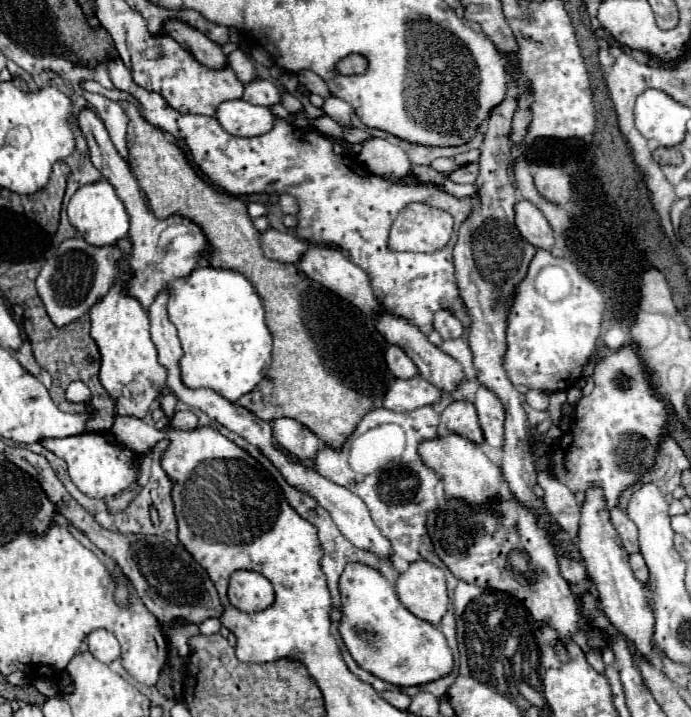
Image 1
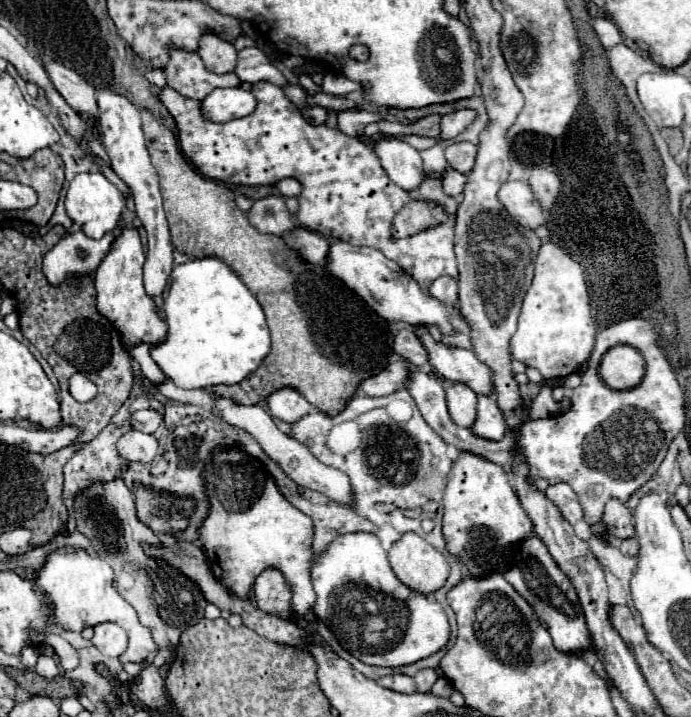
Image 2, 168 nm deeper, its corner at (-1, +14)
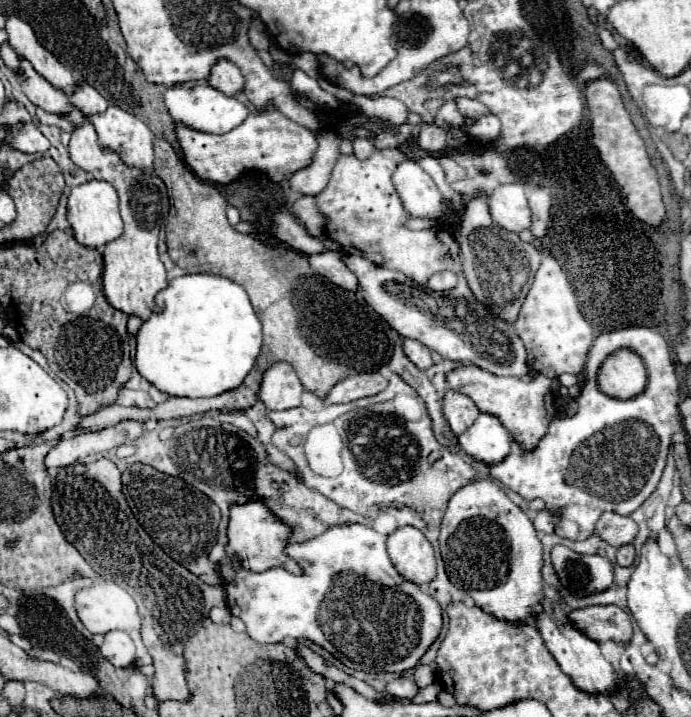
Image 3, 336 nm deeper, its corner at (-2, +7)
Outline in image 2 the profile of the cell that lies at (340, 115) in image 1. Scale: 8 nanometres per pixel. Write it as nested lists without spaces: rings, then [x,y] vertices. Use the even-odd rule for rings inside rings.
[[[346,110],[338,114],[338,128],[354,138],[364,136],[364,128],[370,122],[378,122],[382,120],[380,114],[372,114],[372,112],[354,112],[354,110]]]

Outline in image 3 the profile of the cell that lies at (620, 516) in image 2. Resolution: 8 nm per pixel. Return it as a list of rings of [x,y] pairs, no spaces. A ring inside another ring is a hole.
[[[603,513],[601,519],[595,525],[595,533],[609,545],[613,547],[621,547],[627,545],[635,539],[637,535],[637,525],[631,517],[619,515],[619,513]]]

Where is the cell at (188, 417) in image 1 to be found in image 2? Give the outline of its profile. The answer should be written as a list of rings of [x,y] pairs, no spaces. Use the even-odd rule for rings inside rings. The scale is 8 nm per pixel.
[[[138,410],[132,414],[130,418],[130,424],[134,430],[140,430],[140,432],[146,432],[146,434],[154,434],[154,430],[160,426],[162,422],[162,416],[154,410]]]

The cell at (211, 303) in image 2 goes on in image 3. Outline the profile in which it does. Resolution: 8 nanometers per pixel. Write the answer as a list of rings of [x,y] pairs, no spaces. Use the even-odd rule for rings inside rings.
[[[211,273],[183,275],[175,277],[163,291],[159,291],[155,303],[161,307],[161,313],[153,313],[141,325],[135,355],[135,367],[149,383],[173,397],[215,397],[237,389],[243,383],[261,353],[263,329],[241,285]]]

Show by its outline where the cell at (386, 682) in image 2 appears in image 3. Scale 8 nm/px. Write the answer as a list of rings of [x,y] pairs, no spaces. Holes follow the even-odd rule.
[[[399,677],[395,681],[391,681],[385,691],[395,697],[395,699],[413,699],[417,693],[419,693],[419,687],[415,685],[413,679],[405,679],[405,677]]]

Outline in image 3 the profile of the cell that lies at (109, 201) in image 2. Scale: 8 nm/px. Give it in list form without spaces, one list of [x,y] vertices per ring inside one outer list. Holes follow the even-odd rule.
[[[97,179],[73,187],[67,201],[67,221],[73,227],[75,239],[85,247],[99,247],[117,239],[123,233],[123,221],[119,217],[119,197],[115,187]]]

